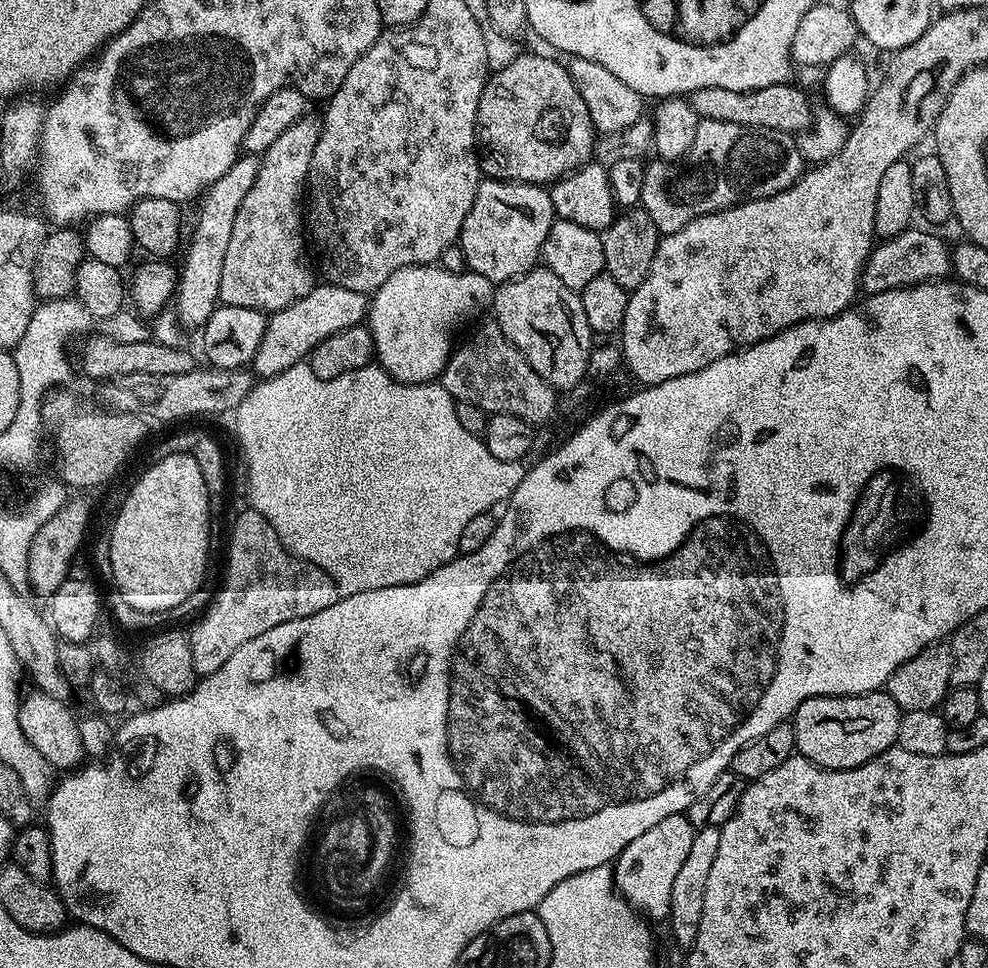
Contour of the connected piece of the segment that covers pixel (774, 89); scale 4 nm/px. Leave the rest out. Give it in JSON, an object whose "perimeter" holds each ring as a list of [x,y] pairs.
{"perimeter":[[[792,82],[762,86],[762,90],[749,92],[722,90],[722,86],[706,86],[702,90],[691,92],[690,99],[701,120],[738,122],[738,126],[769,128],[793,134],[807,133],[812,127],[814,104],[811,104],[807,94],[802,89],[795,88]]]}

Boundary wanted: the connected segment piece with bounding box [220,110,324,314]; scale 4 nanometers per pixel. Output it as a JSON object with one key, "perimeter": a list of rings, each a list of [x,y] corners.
{"perimeter":[[[309,110],[305,112],[302,118],[298,118],[298,122],[294,122],[294,126],[290,126],[286,130],[282,130],[281,136],[274,141],[274,146],[270,146],[262,153],[260,169],[258,170],[258,178],[254,178],[254,186],[250,186],[249,193],[246,198],[242,198],[242,206],[238,210],[238,218],[234,218],[234,231],[230,237],[230,247],[226,249],[226,262],[222,266],[222,286],[220,287],[220,304],[229,304],[230,306],[246,306],[253,308],[265,314],[271,314],[282,310],[286,306],[290,306],[294,302],[298,302],[298,298],[306,298],[306,294],[310,294],[310,290],[314,287],[314,279],[312,280],[312,268],[314,272],[314,264],[308,261],[308,248],[304,245],[304,236],[306,240],[306,216],[300,212],[300,203],[303,205],[306,200],[306,185],[308,183],[308,171],[310,170],[310,158],[314,158],[314,146],[318,146],[318,138],[322,138],[323,119],[319,115],[314,114],[315,111]]]}

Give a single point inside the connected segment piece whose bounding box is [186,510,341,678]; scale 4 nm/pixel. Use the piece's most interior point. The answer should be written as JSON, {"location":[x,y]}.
{"location":[264,584]}

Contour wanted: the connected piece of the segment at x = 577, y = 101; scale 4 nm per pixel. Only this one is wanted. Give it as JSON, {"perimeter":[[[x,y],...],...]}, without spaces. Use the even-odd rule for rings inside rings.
{"perimeter":[[[525,51],[506,70],[492,72],[488,78],[488,85],[482,90],[482,98],[478,106],[478,118],[476,119],[478,129],[478,155],[480,158],[480,171],[485,177],[494,180],[514,180],[525,184],[539,184],[541,186],[551,185],[557,180],[564,179],[565,176],[583,168],[585,164],[593,159],[594,149],[598,139],[598,133],[592,127],[590,110],[586,110],[586,102],[582,102],[582,94],[578,94],[578,86],[574,84],[574,78],[568,72],[567,67],[556,60],[551,60],[548,56],[539,56],[536,52]]]}

